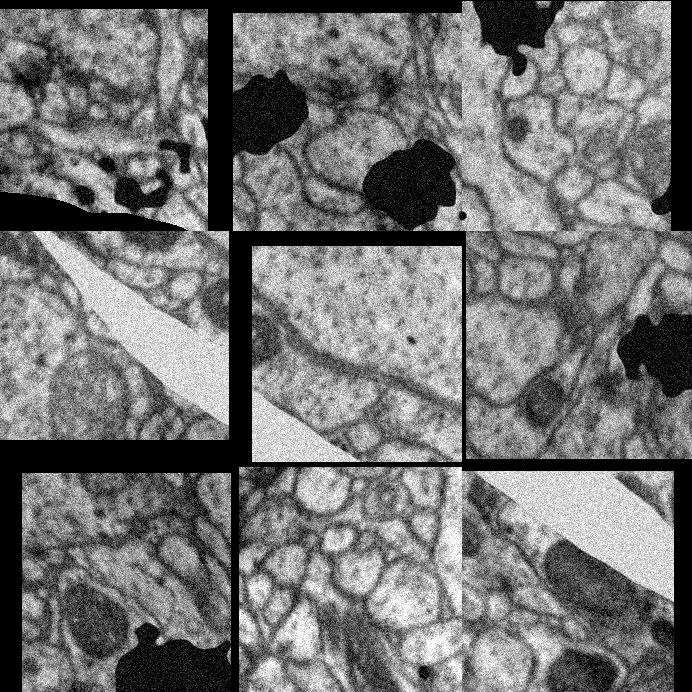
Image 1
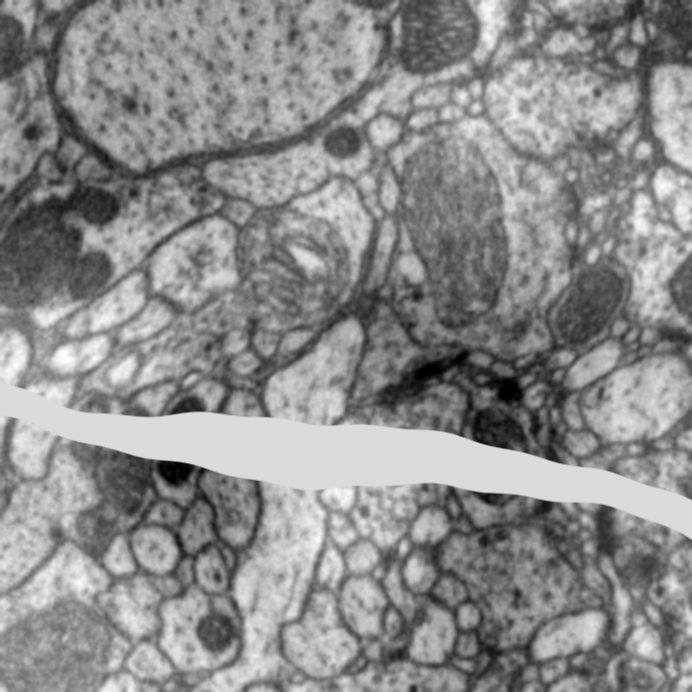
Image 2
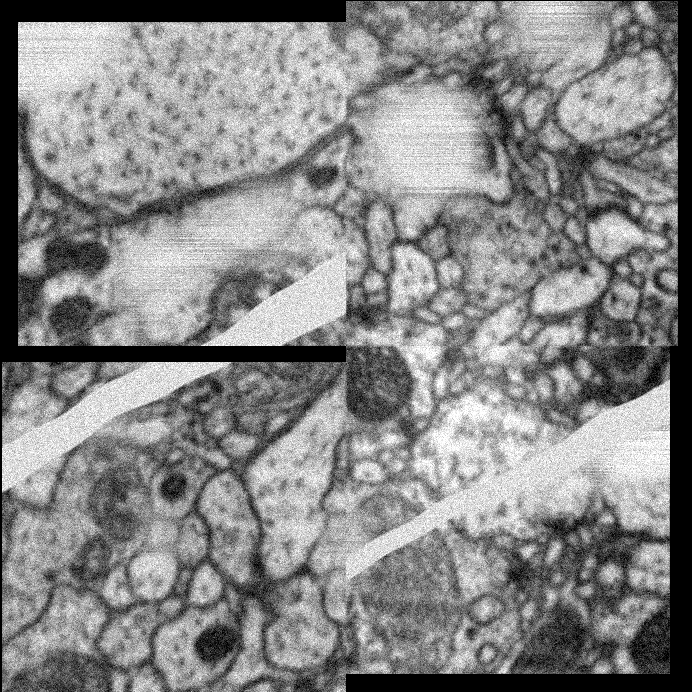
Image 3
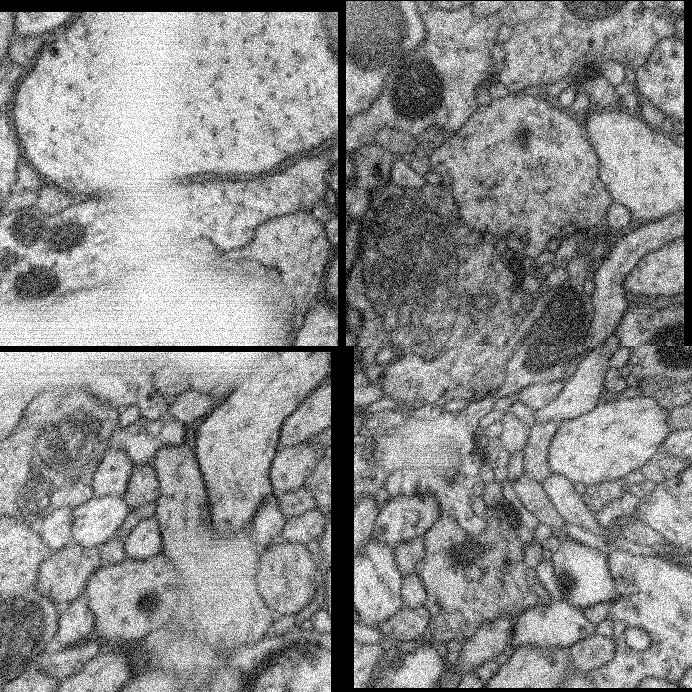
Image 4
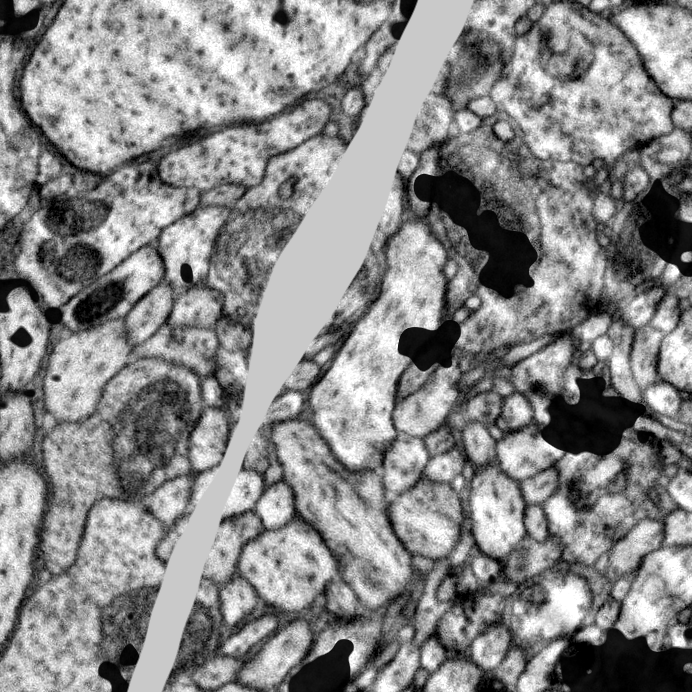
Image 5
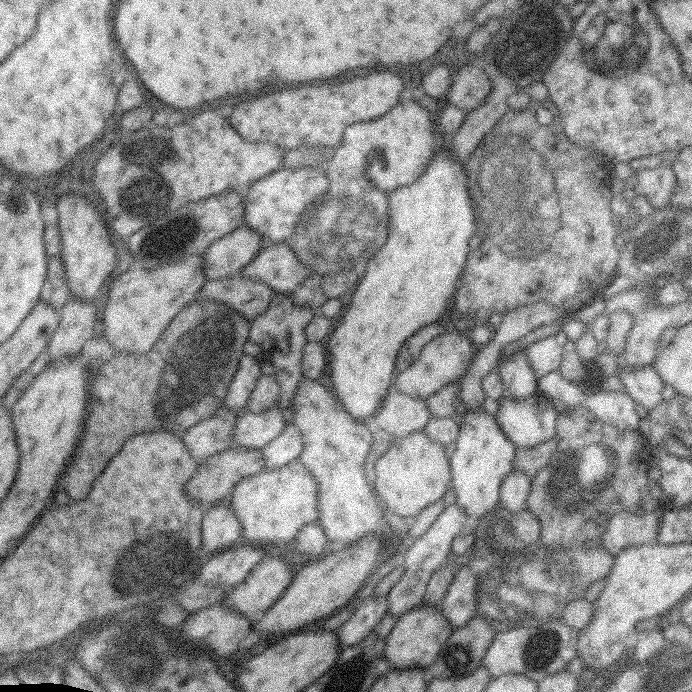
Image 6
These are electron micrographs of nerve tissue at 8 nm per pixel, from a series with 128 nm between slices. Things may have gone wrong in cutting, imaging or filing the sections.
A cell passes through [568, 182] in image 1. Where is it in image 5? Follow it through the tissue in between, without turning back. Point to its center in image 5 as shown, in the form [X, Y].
[239, 598]

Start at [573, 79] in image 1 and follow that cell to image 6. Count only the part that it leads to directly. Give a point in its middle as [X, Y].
[255, 431]

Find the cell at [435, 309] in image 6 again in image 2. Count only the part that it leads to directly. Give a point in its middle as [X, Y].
[272, 584]

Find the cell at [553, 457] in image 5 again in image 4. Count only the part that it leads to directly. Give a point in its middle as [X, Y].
[401, 519]

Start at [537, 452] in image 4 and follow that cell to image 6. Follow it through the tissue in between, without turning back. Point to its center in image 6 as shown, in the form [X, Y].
[650, 320]

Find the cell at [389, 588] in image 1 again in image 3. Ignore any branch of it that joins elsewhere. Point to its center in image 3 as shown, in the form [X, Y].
[300, 639]

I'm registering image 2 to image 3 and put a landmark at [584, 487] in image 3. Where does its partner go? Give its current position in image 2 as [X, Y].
[633, 112]

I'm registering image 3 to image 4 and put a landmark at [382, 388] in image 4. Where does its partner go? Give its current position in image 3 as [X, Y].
[398, 59]

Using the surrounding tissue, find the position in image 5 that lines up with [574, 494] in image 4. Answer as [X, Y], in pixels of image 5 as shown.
[682, 408]

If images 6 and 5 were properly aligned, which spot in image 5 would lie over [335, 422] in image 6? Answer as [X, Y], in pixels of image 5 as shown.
[335, 463]

